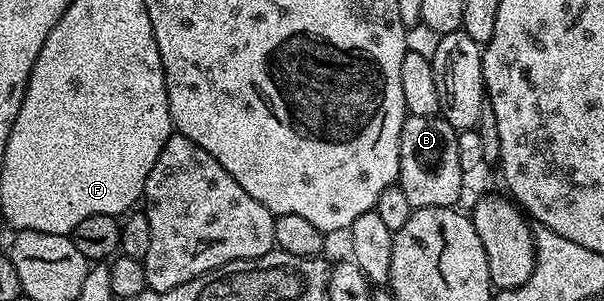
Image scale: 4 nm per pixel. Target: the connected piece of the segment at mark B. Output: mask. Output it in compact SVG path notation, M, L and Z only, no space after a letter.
M406 115L403 130L399 138L399 174L397 179L403 194L407 194L407 202L413 208L452 208L461 196L461 176L463 169L459 162L459 142L457 141L458 129L446 122L445 117L436 116L411 116Z

